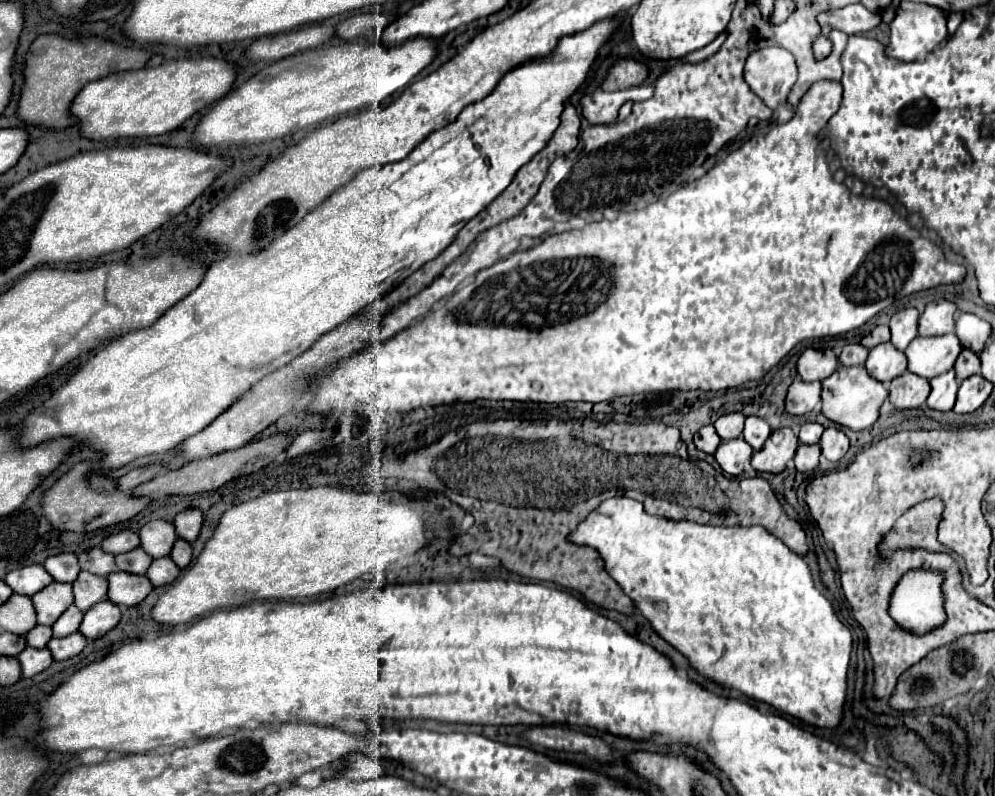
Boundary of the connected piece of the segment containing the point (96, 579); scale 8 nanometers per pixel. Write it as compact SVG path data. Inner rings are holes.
M81 571L77 581L73 583L73 593L75 593L75 605L85 613L95 603L107 599L107 577Z

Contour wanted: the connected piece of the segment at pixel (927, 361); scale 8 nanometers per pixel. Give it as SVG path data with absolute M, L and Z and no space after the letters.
M955 333L943 337L915 337L909 347L905 349L907 355L907 369L925 377L933 379L943 375L955 367L955 357L959 357L961 345Z

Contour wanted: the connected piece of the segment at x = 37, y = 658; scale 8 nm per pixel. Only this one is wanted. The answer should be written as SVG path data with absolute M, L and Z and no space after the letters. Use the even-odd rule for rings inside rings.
M25 647L25 651L19 653L17 659L23 667L23 677L33 677L53 663L53 655L49 649L33 649L33 647Z

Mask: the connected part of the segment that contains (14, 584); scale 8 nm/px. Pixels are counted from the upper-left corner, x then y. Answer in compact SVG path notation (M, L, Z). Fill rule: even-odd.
M25 565L25 567L19 567L11 573L7 573L5 577L5 583L19 595L35 595L39 593L41 589L45 589L49 583L51 583L51 575L45 571L43 565Z

